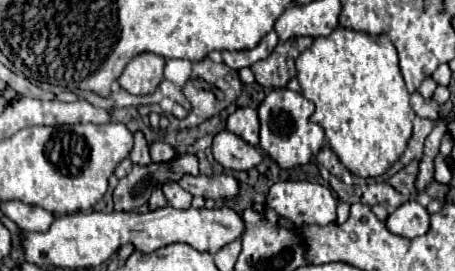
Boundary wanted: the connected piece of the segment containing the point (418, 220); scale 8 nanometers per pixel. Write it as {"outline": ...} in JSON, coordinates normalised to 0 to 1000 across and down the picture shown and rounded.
{"outline":[[[892,742],[848,808],[848,845],[879,875],[919,875],[945,845],[941,779],[919,742]]]}

